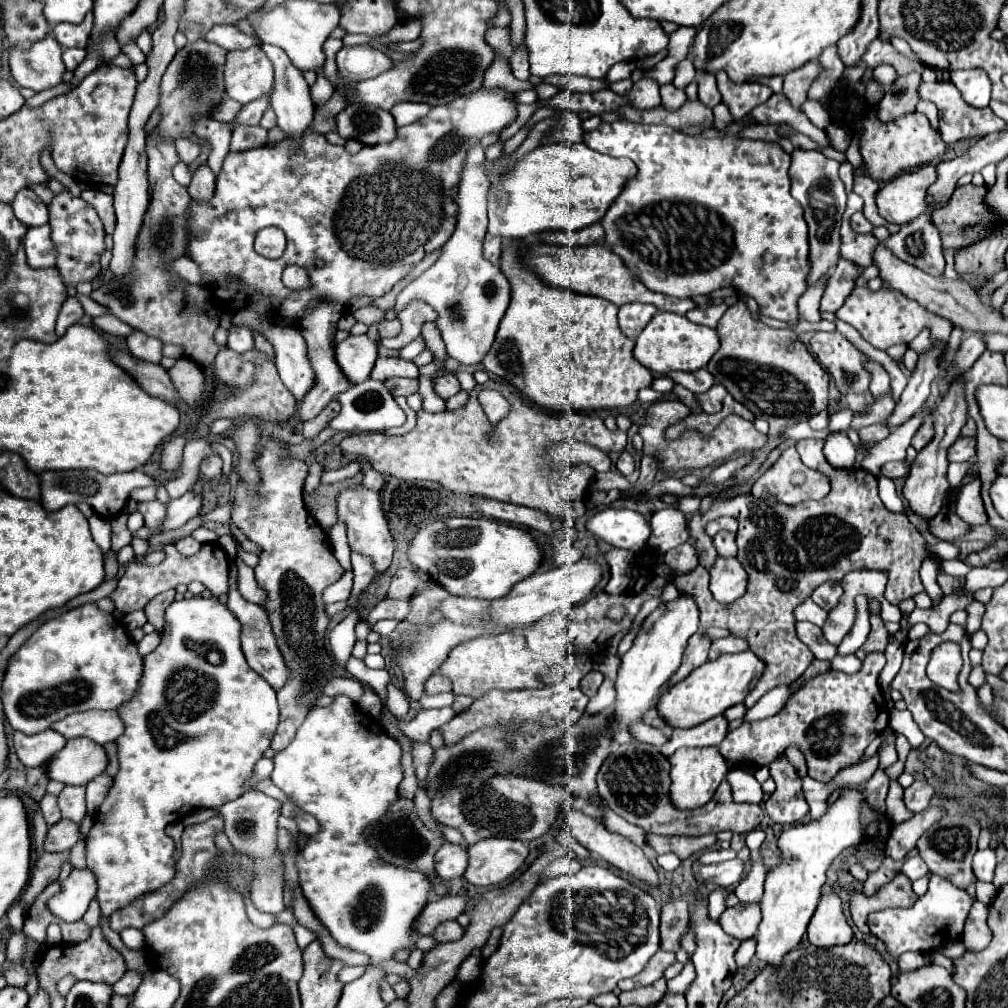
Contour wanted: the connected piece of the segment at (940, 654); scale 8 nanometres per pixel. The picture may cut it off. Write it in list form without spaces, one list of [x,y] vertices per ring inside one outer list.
[[[945,641],[945,643],[939,643],[931,651],[927,675],[935,685],[939,685],[947,691],[957,691],[959,689],[957,675],[959,675],[961,667],[963,667],[963,659],[959,645],[953,641]]]

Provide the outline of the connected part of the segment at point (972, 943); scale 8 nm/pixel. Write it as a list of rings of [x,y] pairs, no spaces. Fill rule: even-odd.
[[[975,901],[969,917],[965,921],[965,931],[963,931],[963,943],[967,949],[985,949],[985,945],[991,941],[991,931],[987,929],[987,905],[981,901]]]

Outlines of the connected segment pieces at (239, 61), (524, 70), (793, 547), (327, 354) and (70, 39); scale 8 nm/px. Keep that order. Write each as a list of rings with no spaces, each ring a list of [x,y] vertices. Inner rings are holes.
[[[259,45],[227,53],[225,89],[231,99],[245,105],[267,95],[271,91],[271,85],[271,61],[267,61],[267,55]]]
[[[521,45],[521,49],[513,53],[513,57],[509,59],[509,63],[511,63],[513,75],[515,75],[519,81],[527,81],[527,79],[529,79],[531,73],[529,73],[529,63],[527,63],[527,49],[525,49],[525,45]]]
[[[803,439],[797,443],[797,451],[801,455],[801,461],[807,467],[817,469],[819,473],[827,475],[831,481],[831,491],[825,499],[821,501],[805,501],[799,505],[783,505],[779,501],[769,501],[769,499],[755,499],[753,495],[737,495],[733,499],[715,499],[713,507],[707,515],[697,515],[689,523],[691,537],[697,537],[697,541],[707,541],[707,535],[703,531],[705,523],[719,517],[719,515],[733,515],[739,517],[739,531],[737,531],[737,545],[739,545],[739,561],[749,573],[749,583],[747,591],[743,597],[733,601],[731,605],[721,605],[717,602],[709,591],[710,574],[701,565],[685,575],[677,575],[673,581],[681,593],[691,593],[699,605],[701,611],[701,627],[721,627],[727,629],[731,635],[741,637],[749,643],[749,649],[759,655],[767,663],[767,673],[761,677],[757,687],[747,695],[745,707],[751,709],[767,691],[779,687],[779,685],[791,685],[797,681],[803,671],[809,667],[813,661],[811,651],[807,645],[803,645],[797,635],[795,635],[795,607],[801,605],[805,599],[811,597],[815,587],[827,581],[843,581],[843,577],[849,571],[855,569],[879,569],[887,573],[887,589],[885,589],[885,599],[891,605],[899,605],[903,599],[909,599],[921,591],[925,591],[921,579],[919,579],[919,567],[921,561],[929,555],[925,549],[925,539],[921,533],[909,523],[907,515],[895,515],[885,509],[877,495],[877,477],[867,473],[867,471],[857,471],[857,469],[835,469],[827,463],[823,455],[823,443],[825,439]],[[891,539],[899,539],[899,551],[889,551]]]
[[[311,305],[311,313],[307,313],[307,317],[303,317],[303,321],[299,323],[299,329],[309,347],[309,353],[307,353],[309,363],[315,369],[315,377],[317,377],[317,385],[297,407],[299,421],[309,421],[309,419],[317,417],[329,401],[333,401],[339,393],[343,393],[345,389],[351,387],[351,383],[343,377],[343,373],[339,373],[339,365],[335,365],[333,343],[331,343],[331,339],[333,339],[331,333],[337,333],[337,321],[341,315],[343,315],[343,309],[339,309],[339,305]]]
[[[87,13],[85,21],[79,25],[73,23],[59,23],[53,27],[53,37],[59,41],[61,47],[87,47],[89,35],[93,27],[93,13]]]

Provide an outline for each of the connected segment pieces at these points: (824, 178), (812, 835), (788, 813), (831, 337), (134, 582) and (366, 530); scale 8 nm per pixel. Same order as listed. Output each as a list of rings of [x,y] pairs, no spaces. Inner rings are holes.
[[[792,151],[789,177],[791,177],[791,195],[801,203],[805,209],[805,221],[809,227],[809,275],[807,285],[811,287],[821,277],[825,277],[831,269],[837,267],[837,261],[841,257],[841,215],[845,211],[847,193],[839,179],[839,163],[835,159],[825,157],[822,152]]]
[[[841,789],[841,797],[827,809],[827,813],[819,821],[797,823],[781,833],[779,849],[783,853],[783,859],[767,873],[765,895],[761,901],[763,919],[755,935],[755,957],[765,965],[773,969],[781,967],[783,957],[801,943],[801,937],[807,931],[807,923],[815,913],[827,869],[845,847],[857,845],[863,839],[859,817],[859,805],[863,801],[865,799],[861,791]]]
[[[779,755],[767,767],[777,783],[775,793],[769,795],[765,801],[767,815],[781,825],[791,825],[795,821],[801,821],[809,813],[809,805],[803,797],[801,777],[797,775],[797,769],[787,761],[785,755]]]
[[[823,331],[815,333],[811,337],[809,349],[821,361],[821,365],[825,365],[827,373],[833,377],[839,391],[847,391],[847,393],[863,393],[863,391],[867,391],[869,373],[863,367],[863,359],[867,359],[867,357],[861,351],[857,351],[839,331],[835,331],[835,333],[823,333]]]
[[[215,541],[215,543],[203,543],[203,547],[199,549],[199,553],[185,557],[181,553],[177,553],[175,545],[165,545],[165,559],[155,565],[155,567],[147,567],[141,565],[139,561],[133,561],[127,565],[125,575],[119,579],[117,589],[109,595],[109,599],[115,603],[115,609],[121,613],[133,613],[137,609],[143,609],[155,595],[167,591],[167,589],[175,589],[177,585],[189,585],[191,581],[201,581],[215,597],[223,595],[229,591],[229,583],[227,583],[227,573],[229,573],[229,559],[227,553],[223,551],[223,547]]]
[[[353,485],[353,487],[343,489],[339,493],[339,497],[337,497],[337,517],[347,527],[347,537],[349,537],[351,549],[371,557],[373,563],[375,563],[377,573],[383,573],[391,565],[395,545],[393,545],[393,537],[389,533],[389,525],[387,525],[387,521],[383,517],[383,511],[381,511],[379,491],[367,489],[363,485]]]

